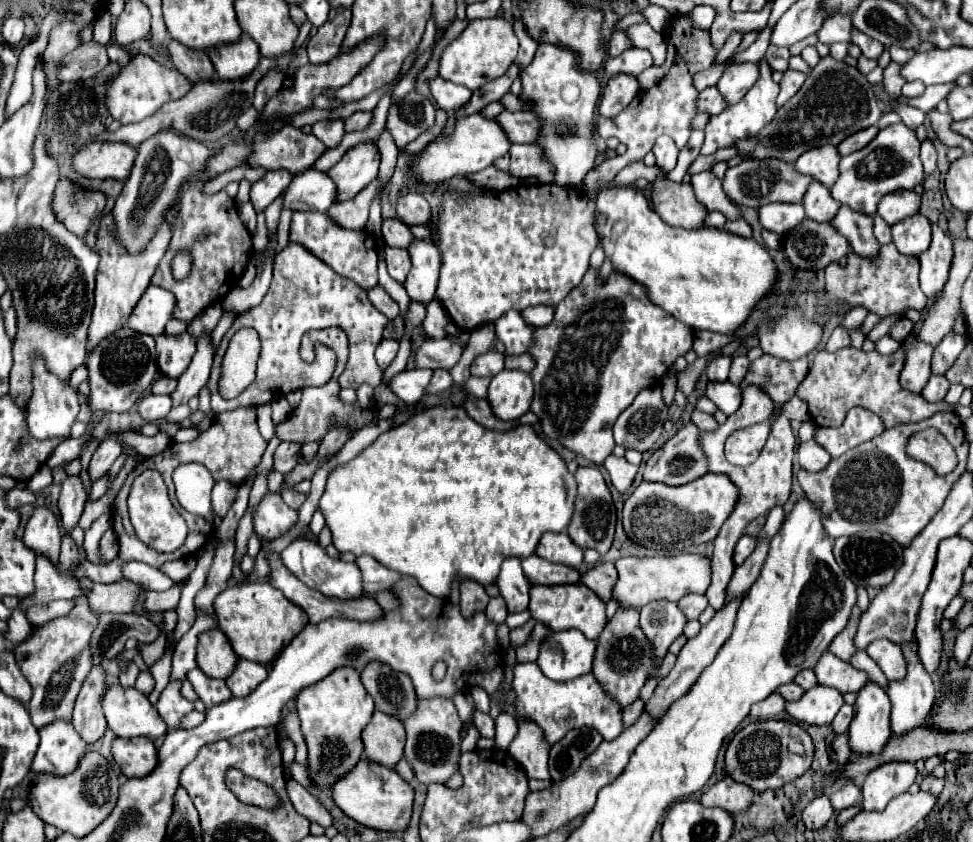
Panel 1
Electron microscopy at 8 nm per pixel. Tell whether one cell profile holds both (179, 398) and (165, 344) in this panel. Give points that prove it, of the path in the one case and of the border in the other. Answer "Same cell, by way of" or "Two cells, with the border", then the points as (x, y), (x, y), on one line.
Two cells, with the border (178, 379), (188, 369), (188, 366), (190, 365), (190, 362), (192, 361), (194, 354), (196, 353), (196, 338)

